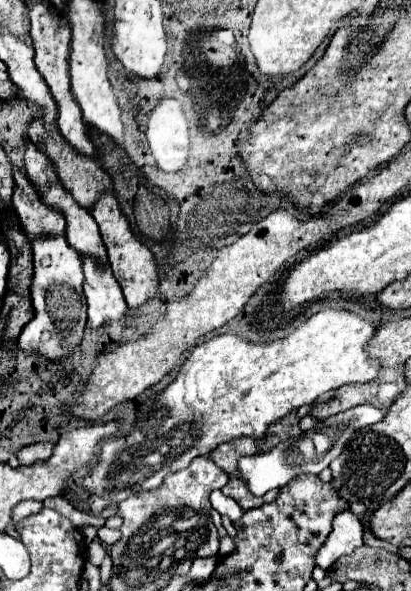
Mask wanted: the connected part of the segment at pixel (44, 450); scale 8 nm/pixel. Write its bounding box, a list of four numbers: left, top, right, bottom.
[17,443,53,465]

